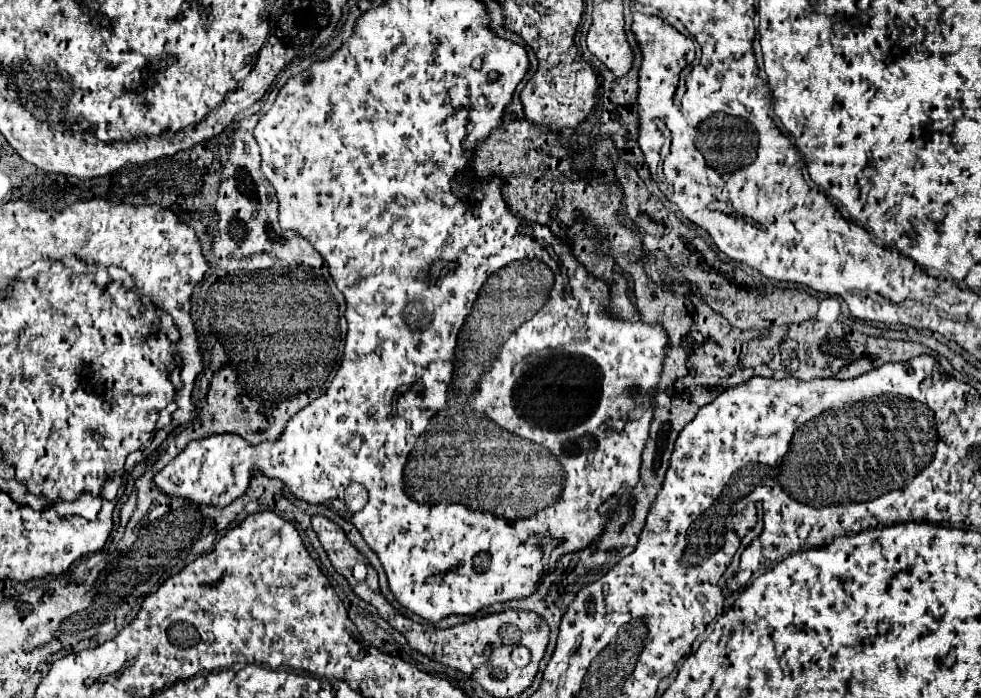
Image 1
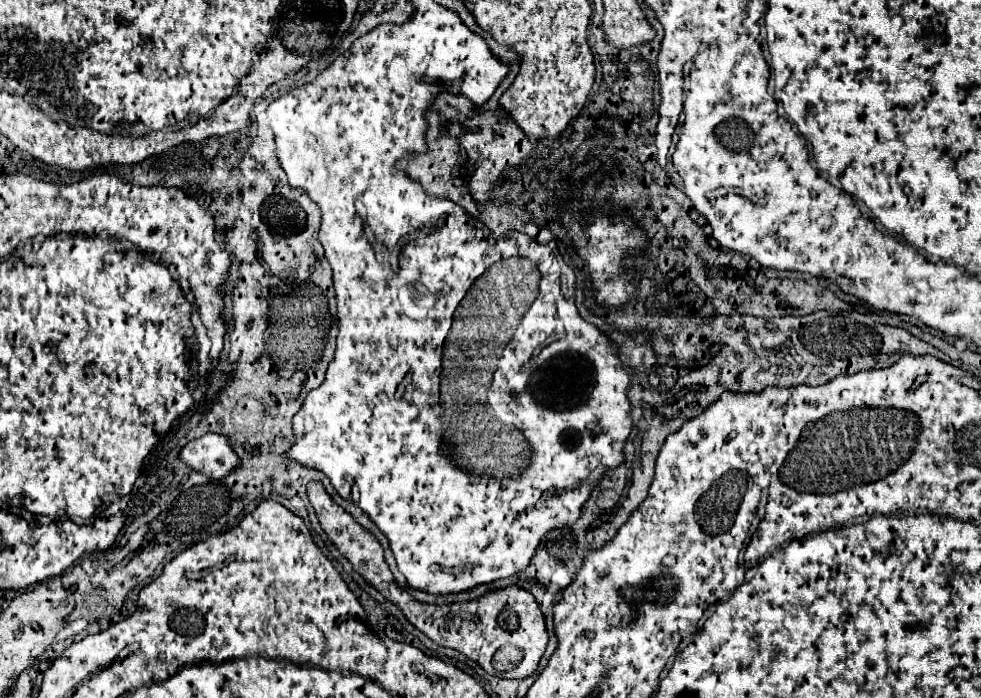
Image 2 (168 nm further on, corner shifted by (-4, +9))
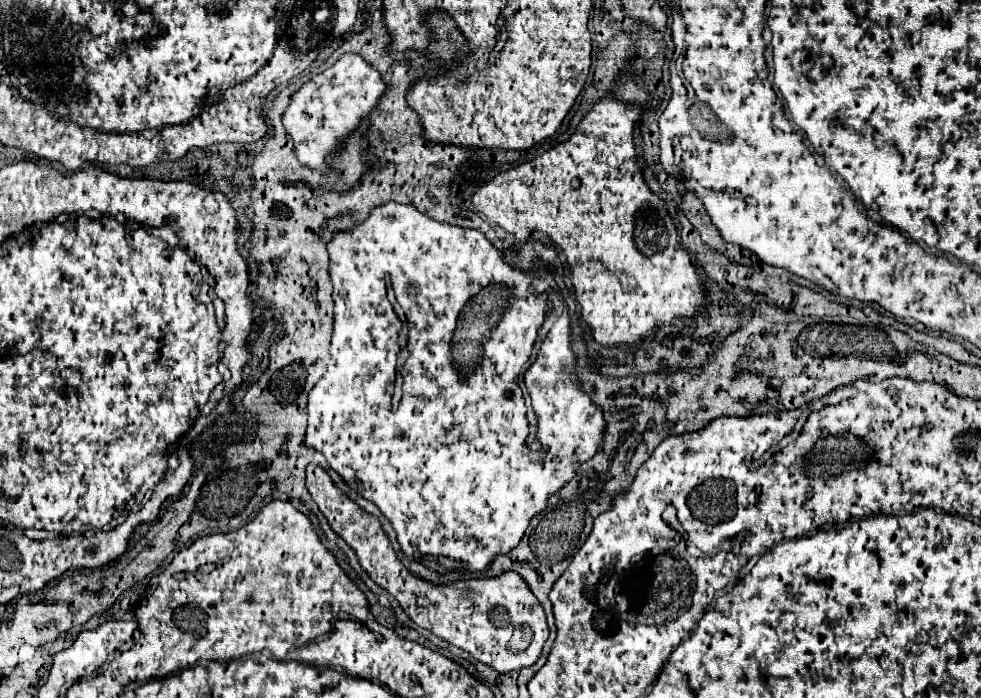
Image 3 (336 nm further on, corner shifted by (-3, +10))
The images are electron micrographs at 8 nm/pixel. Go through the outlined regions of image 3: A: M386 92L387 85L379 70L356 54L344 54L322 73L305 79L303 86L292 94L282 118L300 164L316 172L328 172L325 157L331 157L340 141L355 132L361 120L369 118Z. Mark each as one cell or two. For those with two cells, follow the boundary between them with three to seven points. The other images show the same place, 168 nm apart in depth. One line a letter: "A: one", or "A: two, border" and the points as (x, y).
A: one

